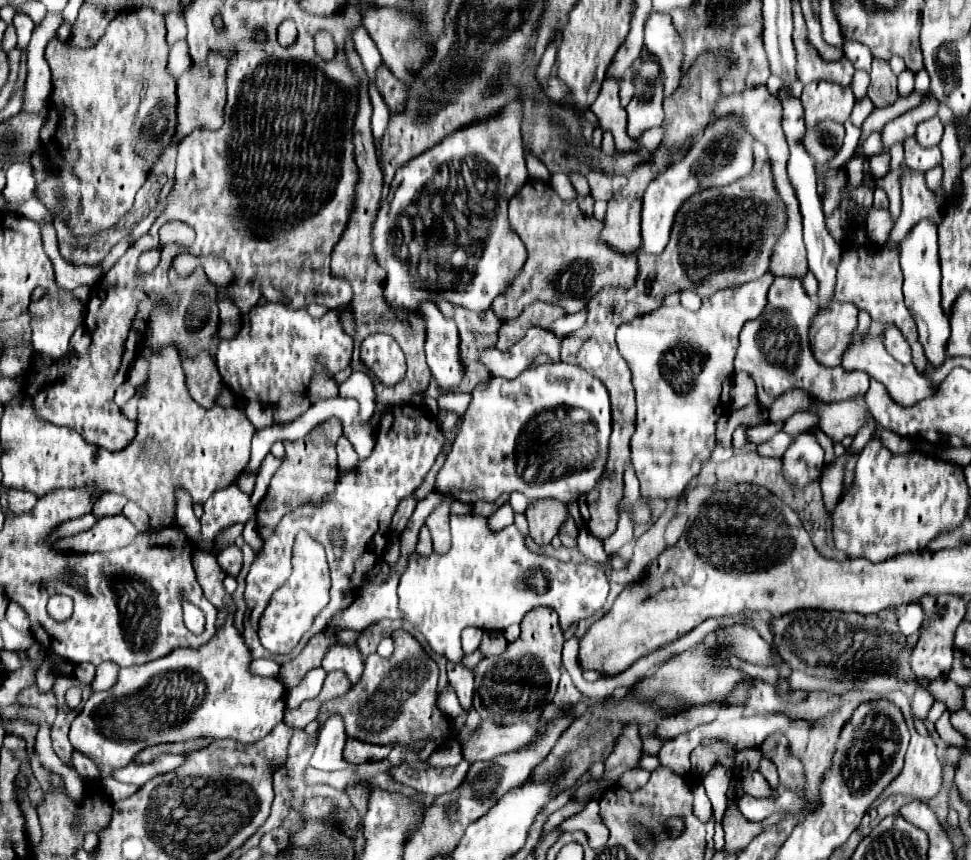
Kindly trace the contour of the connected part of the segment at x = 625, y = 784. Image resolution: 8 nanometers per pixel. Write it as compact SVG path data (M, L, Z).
M632 769L622 775L619 785L629 792L634 792L648 782L650 775L651 773L647 770Z

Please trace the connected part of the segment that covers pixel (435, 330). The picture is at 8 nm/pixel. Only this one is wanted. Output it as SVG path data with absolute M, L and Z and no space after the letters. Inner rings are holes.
M432 301L420 305L420 313L426 319L426 359L432 377L444 389L454 389L466 375L466 367L460 357L460 335L452 319L446 319Z

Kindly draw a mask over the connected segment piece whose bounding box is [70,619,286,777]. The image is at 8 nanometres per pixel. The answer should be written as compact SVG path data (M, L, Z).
M230 619L222 629L216 631L212 641L198 651L178 649L166 655L166 659L120 669L118 681L112 689L90 695L88 705L72 723L70 743L76 751L88 755L98 765L102 777L108 777L112 769L128 765L140 749L156 743L186 741L192 737L230 737L240 743L256 743L284 719L286 689L276 677L266 679L250 675L250 661L250 651Z

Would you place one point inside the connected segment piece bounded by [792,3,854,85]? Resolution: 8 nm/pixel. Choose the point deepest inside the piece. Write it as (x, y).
(810, 67)

